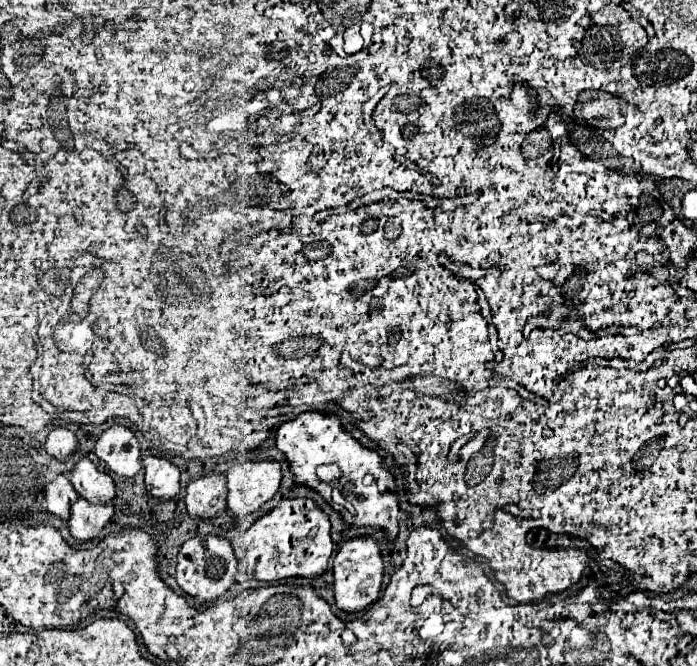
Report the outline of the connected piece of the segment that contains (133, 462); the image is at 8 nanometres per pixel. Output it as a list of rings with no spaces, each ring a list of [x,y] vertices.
[[[113,424],[99,436],[95,456],[123,478],[131,478],[141,470],[139,440],[133,430],[123,424]]]

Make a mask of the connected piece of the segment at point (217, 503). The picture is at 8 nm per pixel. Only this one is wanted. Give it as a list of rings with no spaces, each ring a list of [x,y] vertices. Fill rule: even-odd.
[[[207,472],[191,480],[185,488],[185,504],[191,516],[213,518],[227,508],[227,480],[221,472]]]

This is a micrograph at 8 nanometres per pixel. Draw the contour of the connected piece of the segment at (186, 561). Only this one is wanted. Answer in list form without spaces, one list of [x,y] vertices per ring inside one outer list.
[[[217,534],[193,536],[181,546],[177,554],[175,580],[187,594],[195,596],[201,602],[209,602],[227,592],[227,588],[233,584],[235,568],[237,568],[237,556],[227,538],[221,538]]]

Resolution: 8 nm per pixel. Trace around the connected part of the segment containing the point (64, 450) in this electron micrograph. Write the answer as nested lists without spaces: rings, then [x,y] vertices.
[[[55,426],[55,428],[51,430],[51,434],[47,436],[45,450],[47,450],[51,456],[55,456],[55,458],[65,460],[71,452],[77,450],[77,438],[75,438],[75,434],[73,434],[69,428],[65,428],[65,426]]]

